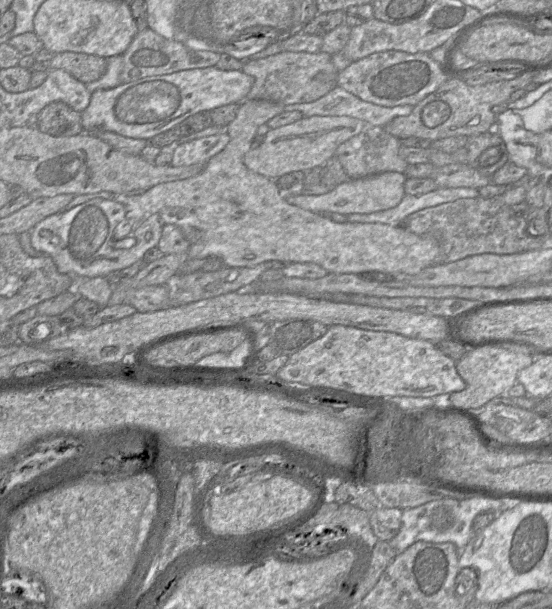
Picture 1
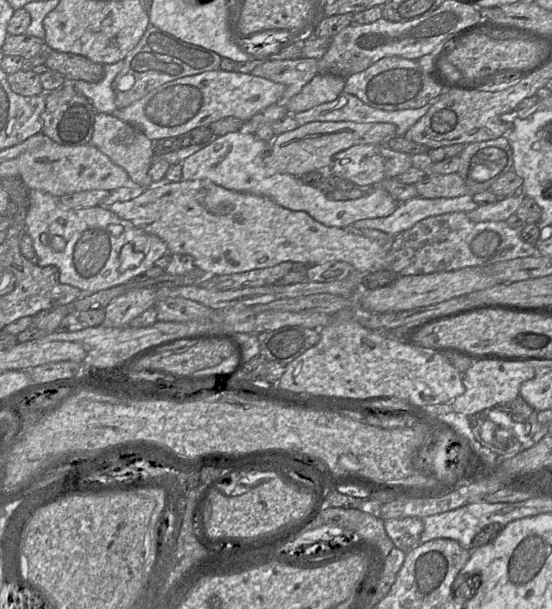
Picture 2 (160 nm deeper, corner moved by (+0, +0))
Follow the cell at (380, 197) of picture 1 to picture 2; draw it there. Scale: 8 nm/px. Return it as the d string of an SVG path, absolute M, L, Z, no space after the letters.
M237 131L217 136L211 143L181 162L182 179L208 179L228 190L265 196L293 211L304 211L328 227L347 228L358 220L390 216L398 202L380 185L367 188L357 199L331 200L320 189L302 183L297 177L278 173L264 164L266 142L255 134Z

